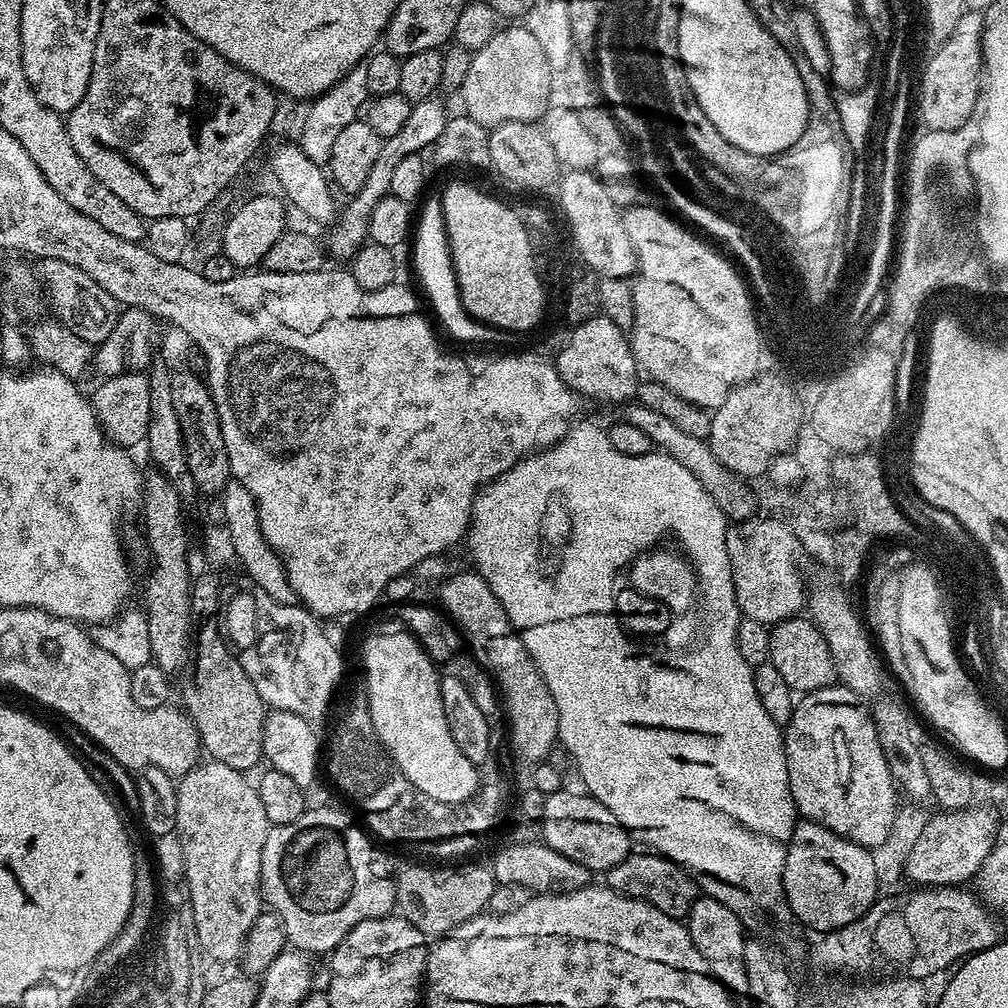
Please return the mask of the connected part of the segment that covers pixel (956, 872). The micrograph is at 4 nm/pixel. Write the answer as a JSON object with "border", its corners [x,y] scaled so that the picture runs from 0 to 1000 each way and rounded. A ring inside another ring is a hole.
{"border":[[[961,800],[953,805],[933,804],[930,810],[925,810],[917,817],[913,830],[905,837],[901,845],[901,854],[897,857],[897,865],[906,873],[909,879],[956,879],[965,872],[971,864],[976,852],[984,846],[984,842],[990,833],[990,818],[988,819],[987,805],[979,801],[968,802]]]}

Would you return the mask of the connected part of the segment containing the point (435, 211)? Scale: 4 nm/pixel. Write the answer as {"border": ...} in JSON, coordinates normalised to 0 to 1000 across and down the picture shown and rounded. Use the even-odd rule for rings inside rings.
{"border":[[[433,192],[427,194],[418,201],[420,204],[413,216],[409,241],[411,240],[411,266],[428,306],[443,329],[458,339],[502,339],[507,337],[507,330],[478,321],[469,316],[461,308],[457,299],[456,285],[453,284],[452,269],[449,266],[448,246],[445,244],[437,194]]]}

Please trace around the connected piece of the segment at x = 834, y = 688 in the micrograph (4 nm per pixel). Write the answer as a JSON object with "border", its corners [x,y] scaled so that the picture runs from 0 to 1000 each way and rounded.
{"border":[[[826,677],[819,683],[797,688],[789,695],[786,711],[777,728],[784,788],[790,797],[791,807],[851,839],[862,843],[875,840],[889,817],[891,779],[885,773],[885,760],[875,744],[862,699],[836,679]]]}

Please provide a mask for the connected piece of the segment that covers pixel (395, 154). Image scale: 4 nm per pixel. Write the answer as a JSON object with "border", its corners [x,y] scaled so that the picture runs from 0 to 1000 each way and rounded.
{"border":[[[437,97],[414,99],[410,102],[407,117],[403,117],[399,129],[395,129],[395,133],[391,133],[386,139],[378,142],[375,157],[372,159],[363,181],[359,184],[359,188],[352,190],[346,197],[349,199],[342,206],[336,207],[331,221],[325,226],[327,228],[325,238],[323,237],[323,246],[328,253],[330,250],[331,253],[342,254],[342,256],[352,254],[354,246],[365,238],[365,221],[371,204],[375,204],[375,200],[387,191],[387,176],[391,174],[391,168],[395,165],[395,161],[399,161],[399,157],[412,151],[420,152],[422,149],[428,148],[435,137],[435,133],[438,133],[445,117],[446,111],[440,108],[440,103]]]}

